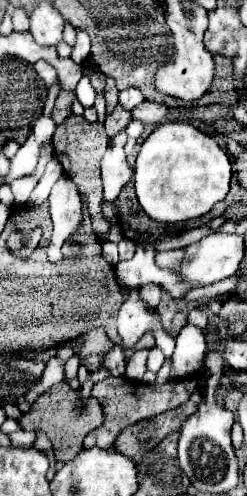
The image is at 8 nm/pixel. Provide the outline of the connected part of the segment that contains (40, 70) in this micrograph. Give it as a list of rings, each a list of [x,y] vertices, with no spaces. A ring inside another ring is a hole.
[[[38,61],[38,63],[34,63],[34,69],[36,69],[36,73],[46,81],[48,87],[58,79],[58,77],[56,77],[56,69],[54,69],[50,63],[46,63],[46,61]]]

